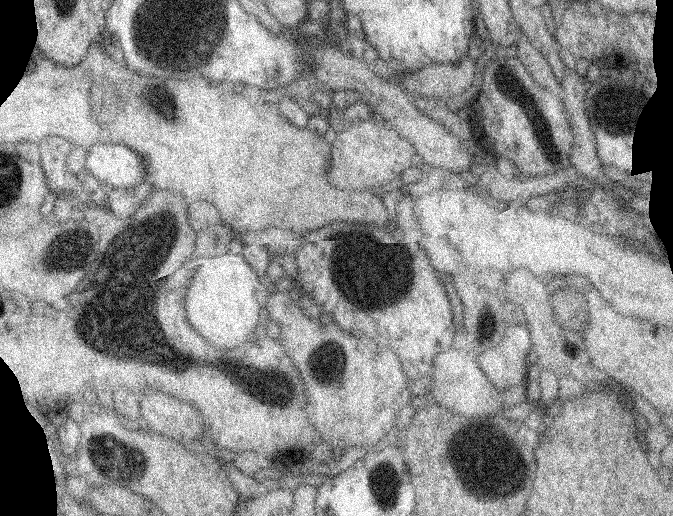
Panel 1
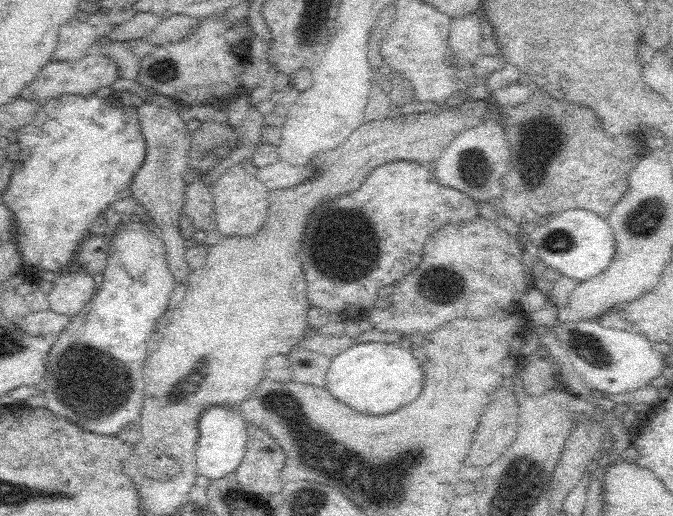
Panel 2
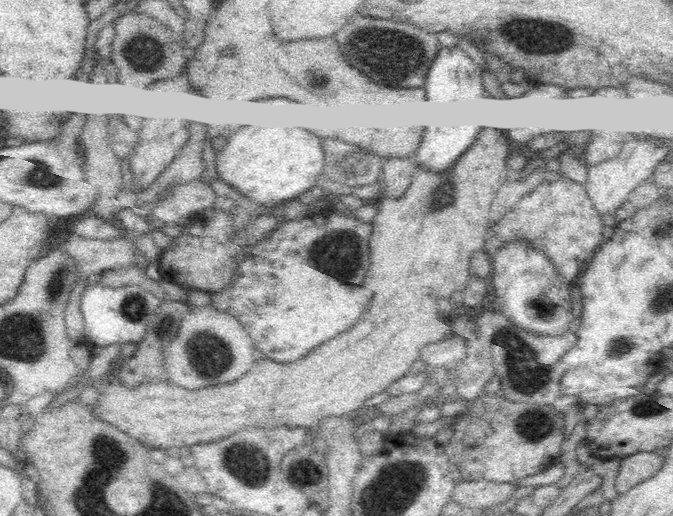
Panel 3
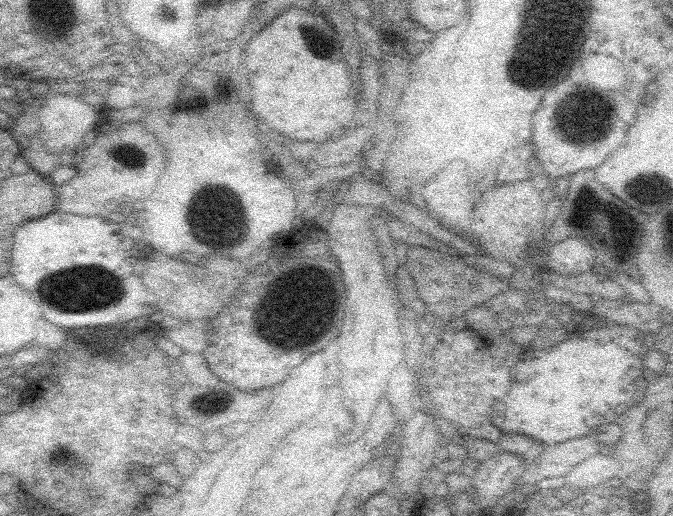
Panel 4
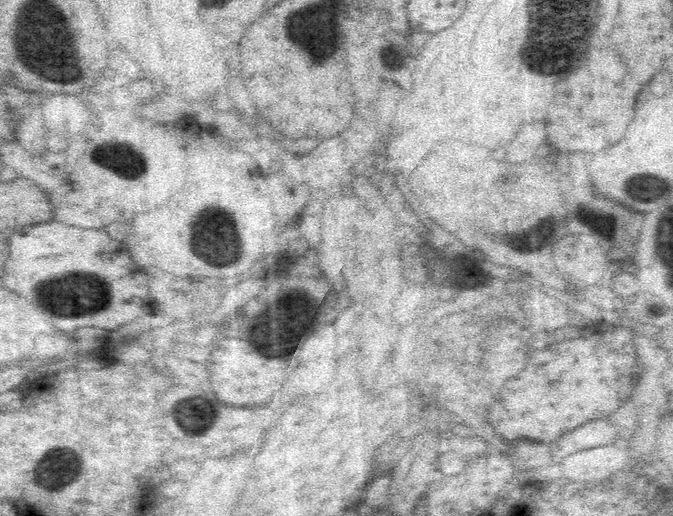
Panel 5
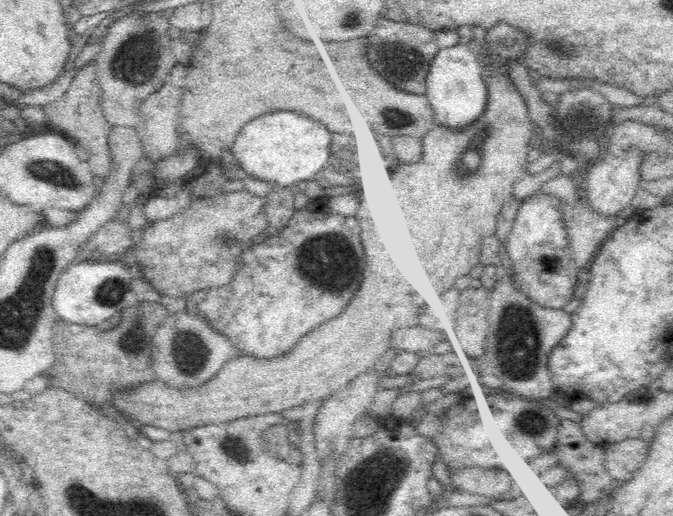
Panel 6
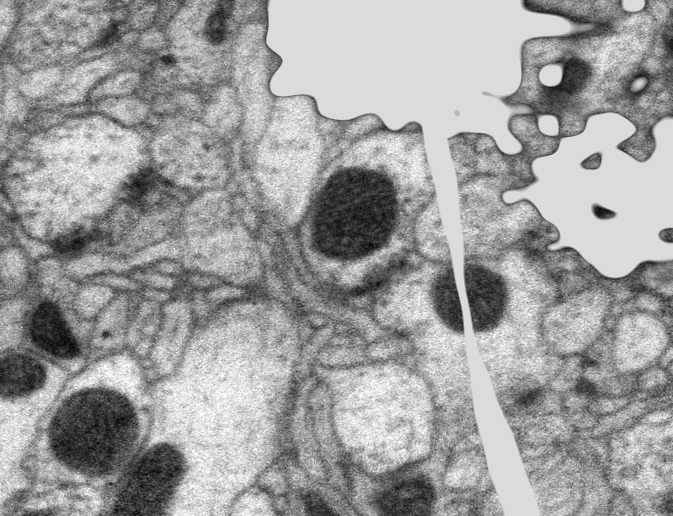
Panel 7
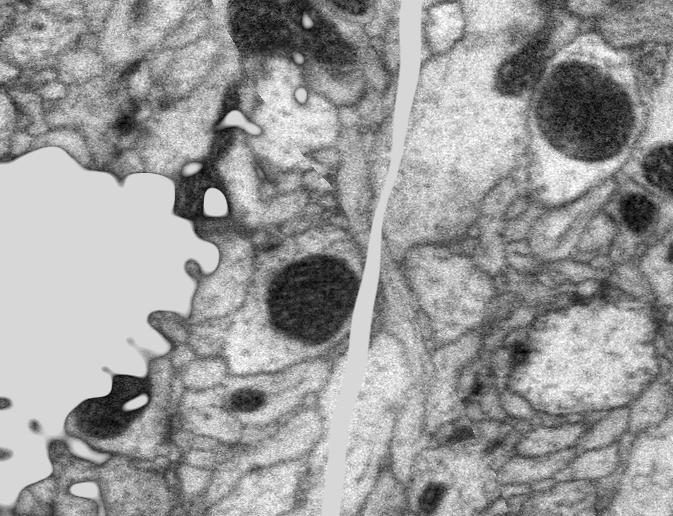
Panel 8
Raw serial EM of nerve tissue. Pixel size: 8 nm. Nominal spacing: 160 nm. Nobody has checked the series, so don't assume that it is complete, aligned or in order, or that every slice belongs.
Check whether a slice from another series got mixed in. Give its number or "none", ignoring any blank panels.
none

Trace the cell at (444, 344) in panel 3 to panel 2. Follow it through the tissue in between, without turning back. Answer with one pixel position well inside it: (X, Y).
(282, 175)

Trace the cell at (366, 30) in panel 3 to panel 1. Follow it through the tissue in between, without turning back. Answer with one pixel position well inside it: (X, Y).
(123, 202)

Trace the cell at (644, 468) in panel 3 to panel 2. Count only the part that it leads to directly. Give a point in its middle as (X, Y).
(76, 38)

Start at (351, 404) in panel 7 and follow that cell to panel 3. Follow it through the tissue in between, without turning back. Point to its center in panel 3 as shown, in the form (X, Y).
(273, 160)

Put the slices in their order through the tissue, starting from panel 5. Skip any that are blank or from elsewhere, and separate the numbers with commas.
5, 4, 7, 8, 1, 2, 6, 3

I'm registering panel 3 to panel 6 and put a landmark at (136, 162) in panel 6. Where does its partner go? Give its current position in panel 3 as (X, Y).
(134, 165)

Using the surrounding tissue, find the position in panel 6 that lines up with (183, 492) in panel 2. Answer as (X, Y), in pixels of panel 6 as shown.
(482, 17)

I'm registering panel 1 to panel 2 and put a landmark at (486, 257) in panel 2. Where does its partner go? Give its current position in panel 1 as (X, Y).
(359, 405)

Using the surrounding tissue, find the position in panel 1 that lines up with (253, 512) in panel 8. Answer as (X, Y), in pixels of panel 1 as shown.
(596, 321)

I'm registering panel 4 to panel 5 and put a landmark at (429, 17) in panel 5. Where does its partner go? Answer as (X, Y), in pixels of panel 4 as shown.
(433, 8)

